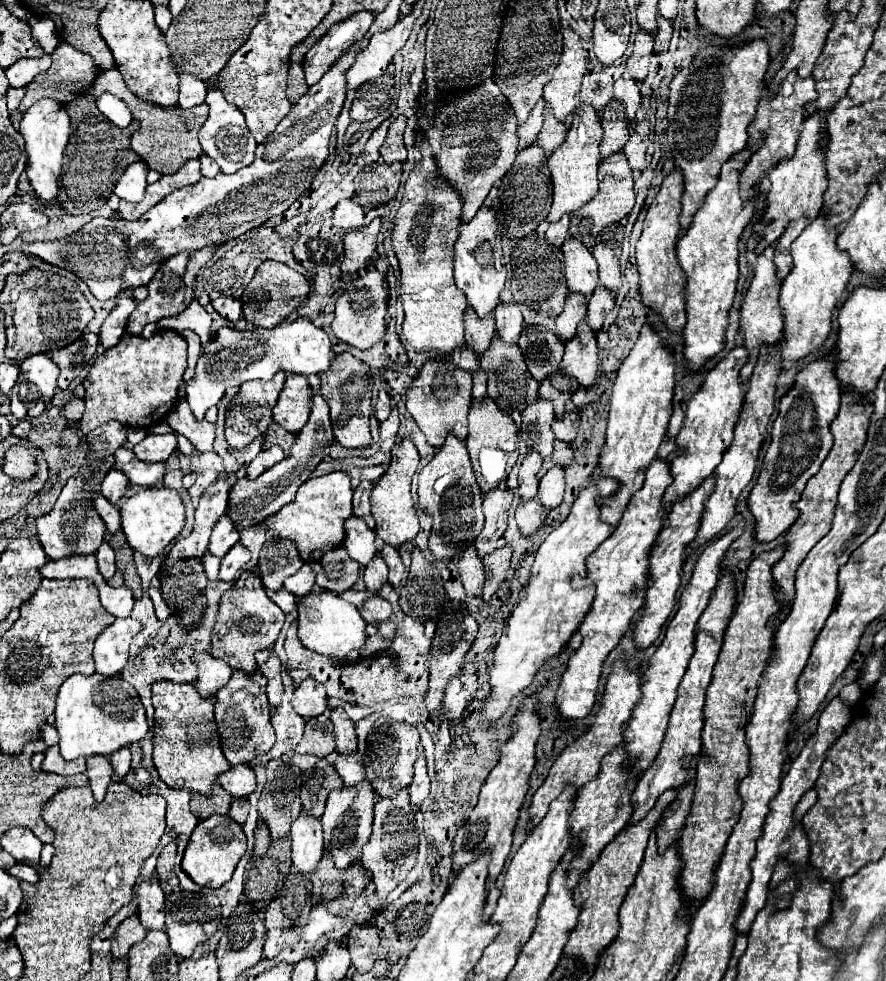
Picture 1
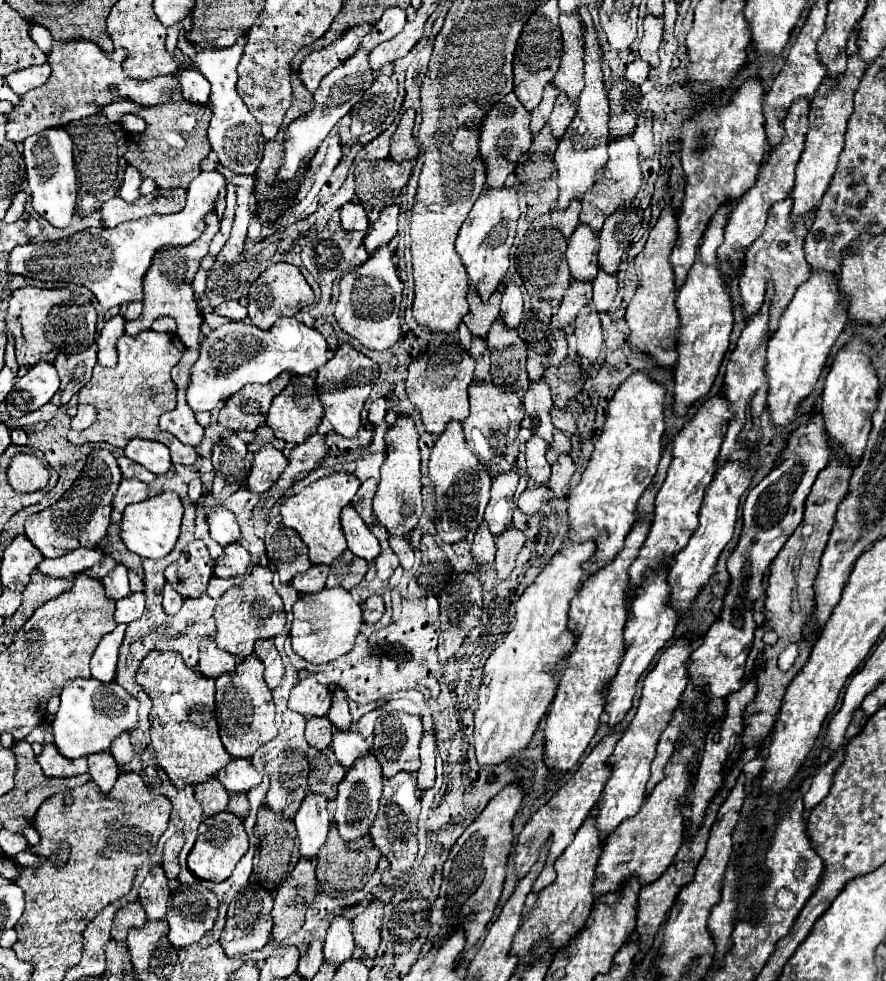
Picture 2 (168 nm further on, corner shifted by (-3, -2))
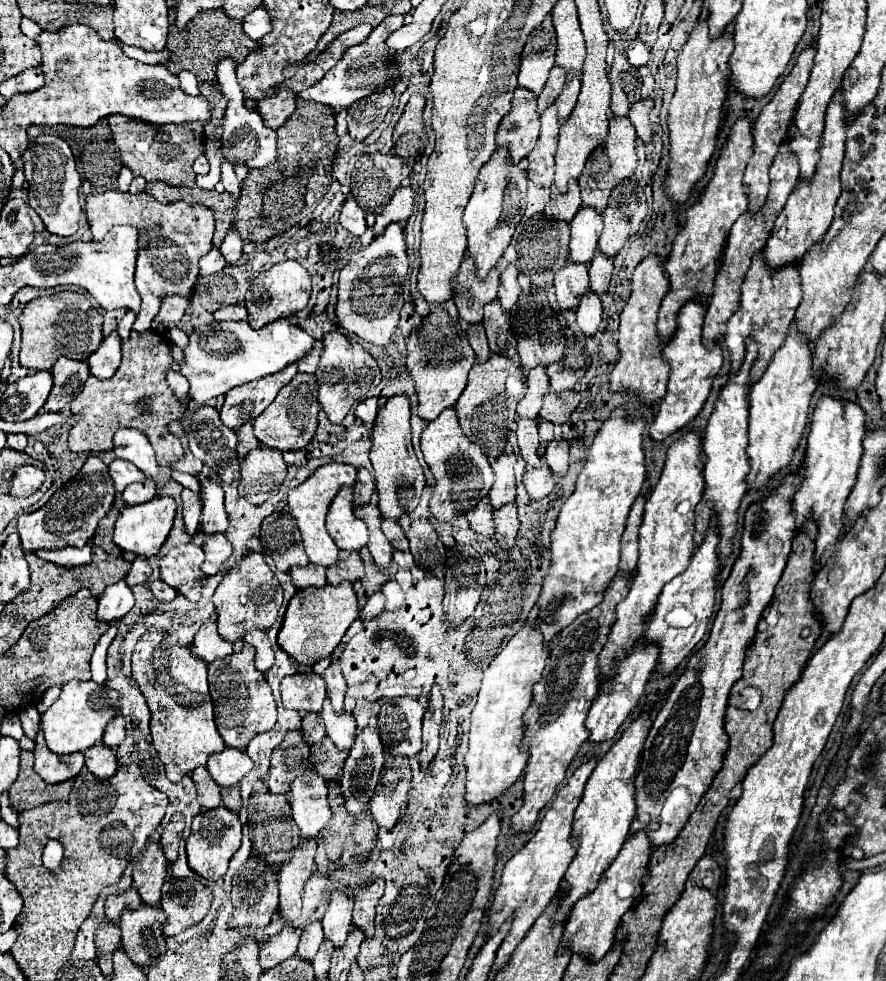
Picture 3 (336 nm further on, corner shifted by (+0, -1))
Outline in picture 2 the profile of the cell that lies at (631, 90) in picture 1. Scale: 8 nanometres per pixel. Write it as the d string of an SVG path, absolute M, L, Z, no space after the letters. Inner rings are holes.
M635 60L627 66L627 72L625 72L625 78L635 84L635 86L641 86L645 80L647 80L647 74L649 74L649 64L643 62L643 60Z

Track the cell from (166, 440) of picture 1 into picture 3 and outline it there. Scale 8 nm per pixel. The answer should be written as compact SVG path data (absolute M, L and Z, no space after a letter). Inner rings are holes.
M118 429L114 435L114 455L134 463L146 477L154 477L160 467L148 437L136 429Z

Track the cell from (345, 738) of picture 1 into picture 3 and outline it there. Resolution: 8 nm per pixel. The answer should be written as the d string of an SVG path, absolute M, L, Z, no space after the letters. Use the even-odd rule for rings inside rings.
M330 663L330 667L324 671L322 679L326 681L328 699L340 711L342 709L342 701L344 701L344 693L346 693L346 679L340 673L340 665L338 663Z

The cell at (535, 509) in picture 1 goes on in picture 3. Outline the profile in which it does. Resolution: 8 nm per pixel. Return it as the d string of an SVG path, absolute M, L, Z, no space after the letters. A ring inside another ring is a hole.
M542 463L540 467L530 467L530 469L524 471L524 485L526 485L530 497L538 501L554 489L552 471L548 469L546 463Z

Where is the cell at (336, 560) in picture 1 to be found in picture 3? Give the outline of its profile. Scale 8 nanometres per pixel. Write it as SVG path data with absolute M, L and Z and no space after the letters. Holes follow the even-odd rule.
M340 551L338 561L326 569L326 579L330 585L340 581L358 581L364 577L364 563L356 551Z

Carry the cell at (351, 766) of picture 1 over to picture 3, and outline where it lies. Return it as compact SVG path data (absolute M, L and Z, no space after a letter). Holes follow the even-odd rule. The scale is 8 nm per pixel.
M330 699L324 701L324 707L320 711L324 725L326 725L326 733L328 737L334 741L334 745L338 749L350 749L356 737L356 721L354 715L348 711L340 711L336 713Z

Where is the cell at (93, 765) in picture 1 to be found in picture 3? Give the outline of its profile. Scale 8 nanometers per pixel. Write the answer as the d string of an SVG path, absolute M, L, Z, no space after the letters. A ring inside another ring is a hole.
M96 743L92 745L86 753L86 767L90 773L94 773L100 779L108 779L116 773L118 769L118 761L114 755L114 749L110 749L104 743Z

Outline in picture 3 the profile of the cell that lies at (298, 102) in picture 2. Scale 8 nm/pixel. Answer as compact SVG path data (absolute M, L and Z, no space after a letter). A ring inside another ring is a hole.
M296 101L294 115L278 129L278 159L264 169L250 169L248 177L242 183L242 191L238 199L230 193L204 191L200 187L168 187L162 181L146 183L146 193L152 195L160 203L186 201L200 203L214 211L216 215L216 235L214 247L220 247L228 231L234 227L242 243L260 243L268 241L276 235L286 233L302 219L306 219L316 207L320 197L320 157L316 149L316 133L336 127L336 111L330 105L322 105L316 101Z

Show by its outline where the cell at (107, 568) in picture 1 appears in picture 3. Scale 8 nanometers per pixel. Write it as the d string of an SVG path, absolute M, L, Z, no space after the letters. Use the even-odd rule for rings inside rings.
M118 581L110 587L106 587L104 595L98 599L98 611L96 619L102 623L114 623L122 619L134 605L134 595L130 587L124 581Z

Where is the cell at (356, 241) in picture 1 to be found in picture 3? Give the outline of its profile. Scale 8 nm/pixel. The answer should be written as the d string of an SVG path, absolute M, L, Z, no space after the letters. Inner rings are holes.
M402 185L394 191L392 201L388 205L384 205L384 209L376 215L376 225L374 225L374 235L380 235L386 225L398 221L398 223L406 223L408 217L412 215L414 209L414 189L410 185Z

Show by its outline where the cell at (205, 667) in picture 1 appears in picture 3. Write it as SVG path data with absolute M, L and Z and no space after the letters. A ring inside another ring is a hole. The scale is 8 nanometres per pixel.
M208 619L204 621L204 625L198 629L196 637L194 637L194 653L204 659L206 663L212 663L216 659L222 659L222 657L228 657L232 655L232 643L224 641L218 631L216 631L216 621L214 619Z

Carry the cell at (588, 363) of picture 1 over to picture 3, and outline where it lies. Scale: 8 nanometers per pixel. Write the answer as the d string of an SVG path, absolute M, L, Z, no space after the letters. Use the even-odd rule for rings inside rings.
M586 289L588 293L584 293L580 305L578 305L578 325L584 331L584 335L592 337L598 331L598 325L602 321L602 301L596 293L592 293L592 289Z

